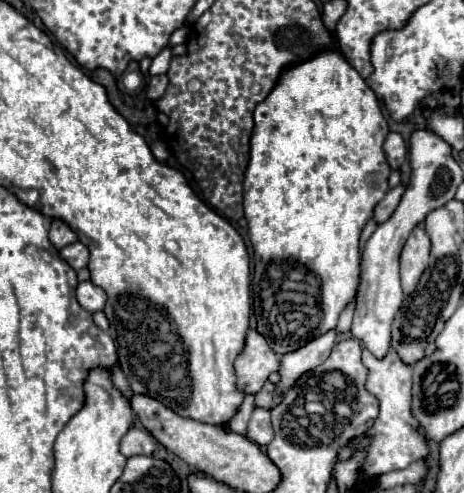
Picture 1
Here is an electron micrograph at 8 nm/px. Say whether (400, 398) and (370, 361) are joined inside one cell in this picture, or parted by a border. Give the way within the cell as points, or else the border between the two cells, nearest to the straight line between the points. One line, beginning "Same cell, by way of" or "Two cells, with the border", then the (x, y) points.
Same cell, by way of (389, 378)

